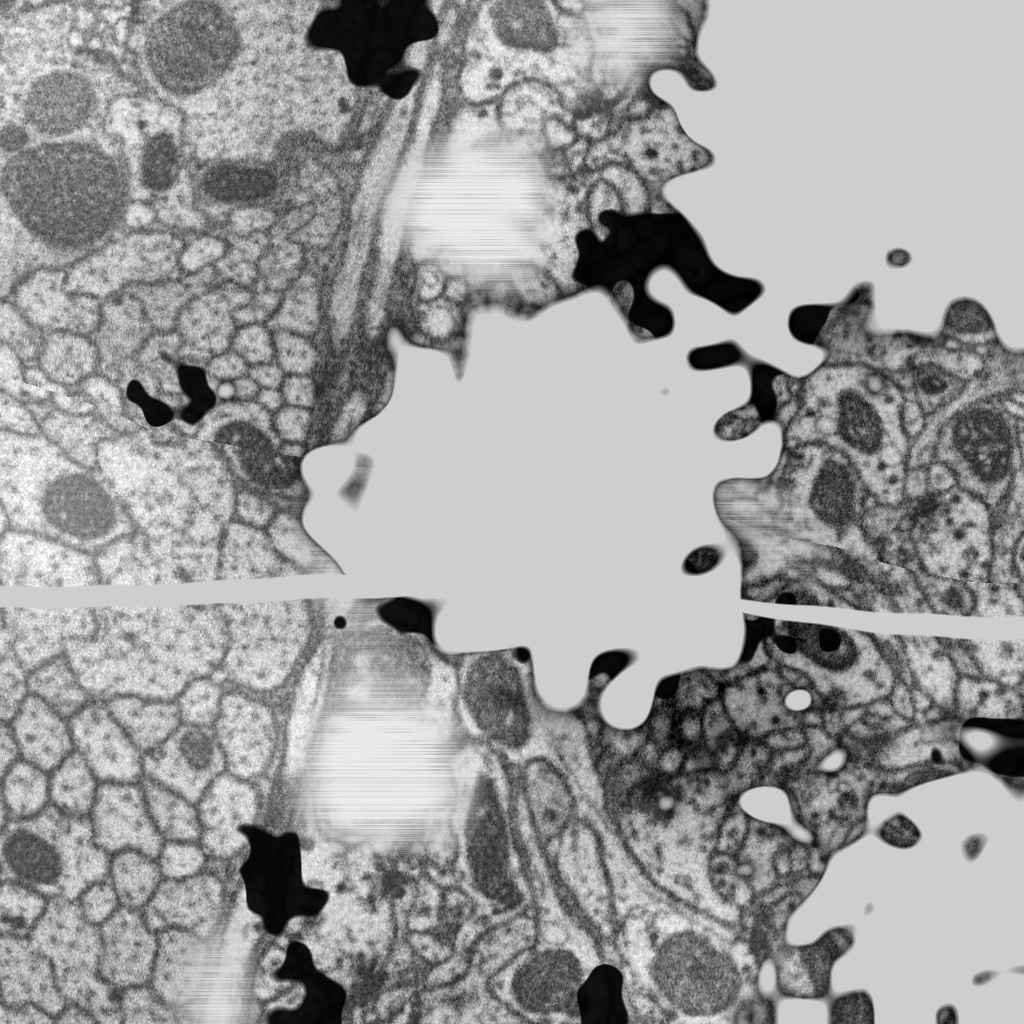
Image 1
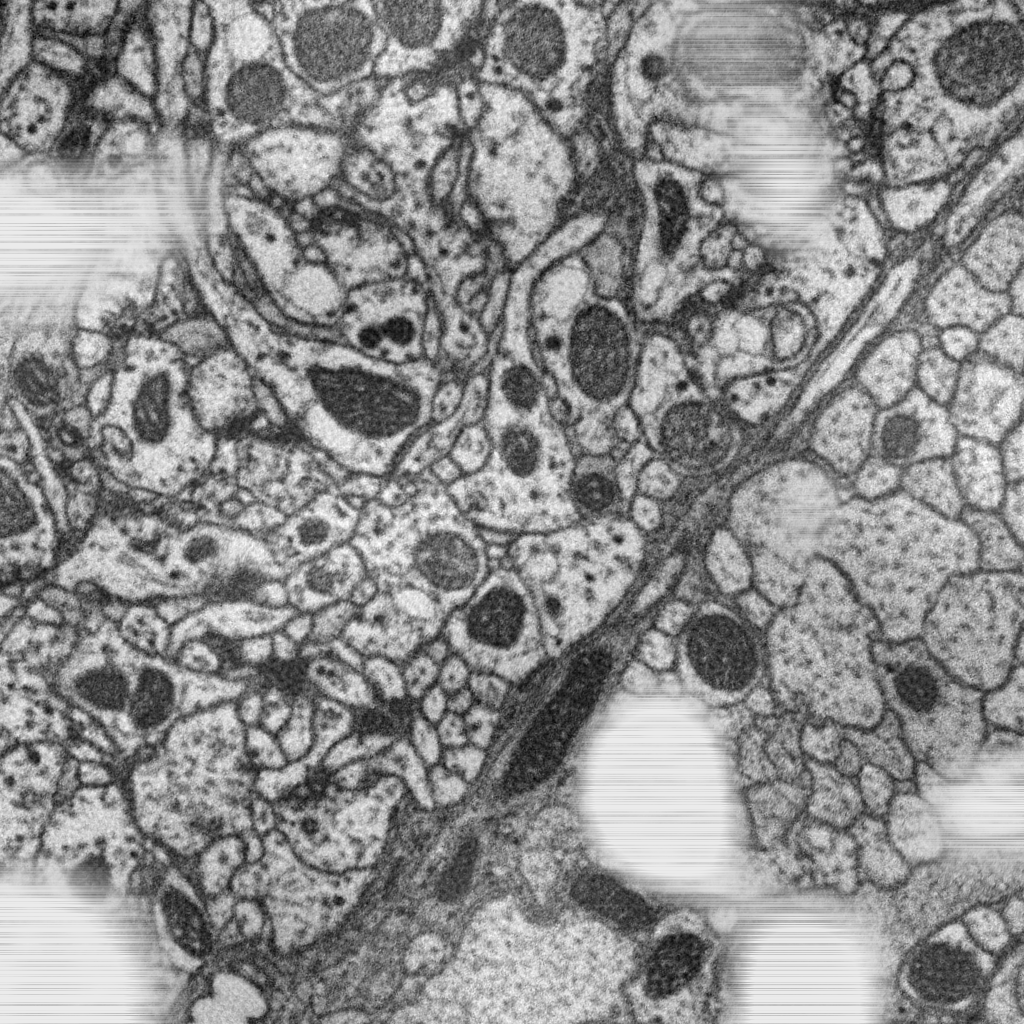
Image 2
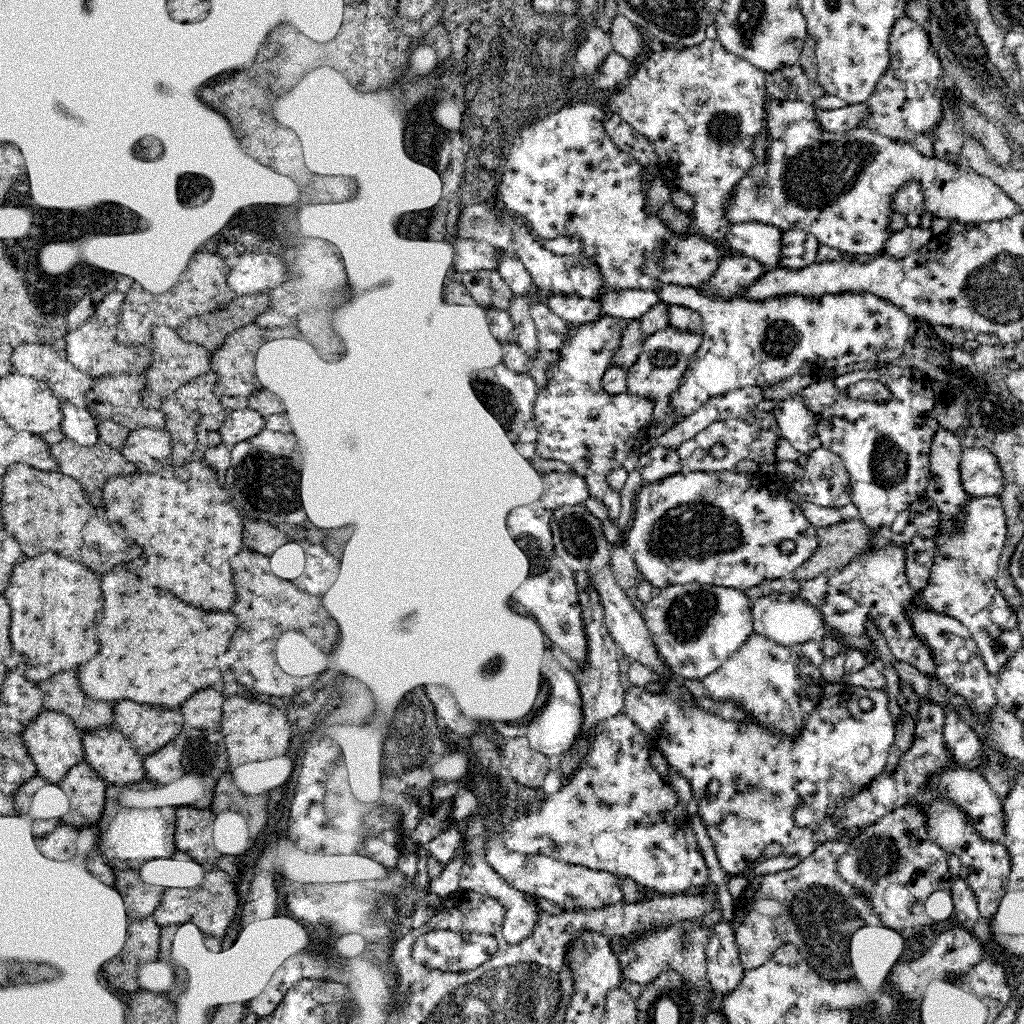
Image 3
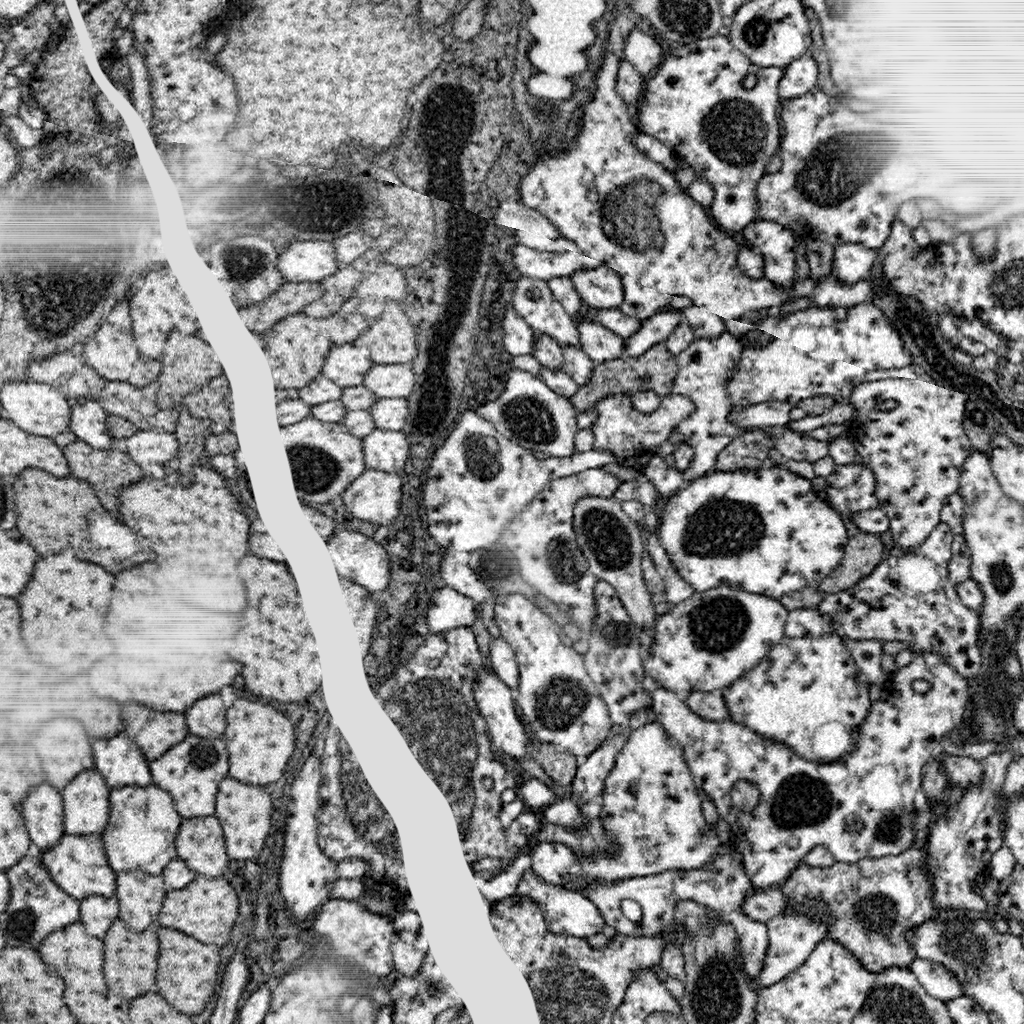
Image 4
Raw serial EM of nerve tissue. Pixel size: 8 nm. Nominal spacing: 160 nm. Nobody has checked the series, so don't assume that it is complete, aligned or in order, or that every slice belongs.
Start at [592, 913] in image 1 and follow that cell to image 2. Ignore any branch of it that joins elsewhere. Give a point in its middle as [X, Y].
[523, 486]

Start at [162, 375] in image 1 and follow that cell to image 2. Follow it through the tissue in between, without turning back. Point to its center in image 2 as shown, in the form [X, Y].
[754, 768]

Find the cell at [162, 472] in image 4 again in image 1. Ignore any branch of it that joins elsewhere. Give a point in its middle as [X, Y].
[107, 397]

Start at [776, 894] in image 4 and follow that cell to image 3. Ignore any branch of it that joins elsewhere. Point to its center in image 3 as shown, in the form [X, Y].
[475, 1023]

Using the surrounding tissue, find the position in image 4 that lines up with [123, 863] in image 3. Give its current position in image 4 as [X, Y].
[115, 865]

